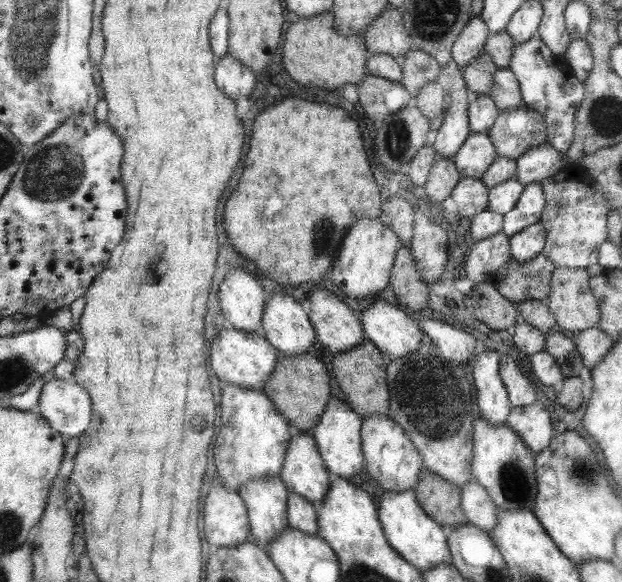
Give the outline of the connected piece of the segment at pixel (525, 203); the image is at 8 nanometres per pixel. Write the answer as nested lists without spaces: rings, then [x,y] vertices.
[[[534,182],[524,186],[521,198],[512,210],[503,215],[501,233],[510,238],[532,224],[539,223],[545,210],[546,198],[541,183]]]

